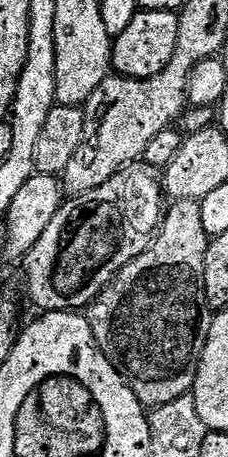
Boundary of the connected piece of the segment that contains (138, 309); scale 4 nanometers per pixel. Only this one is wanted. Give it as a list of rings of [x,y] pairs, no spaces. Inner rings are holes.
[[[172,202],[161,220],[161,230],[147,251],[125,265],[125,269],[121,269],[114,281],[86,308],[85,314],[101,353],[105,353],[117,373],[121,373],[121,377],[129,385],[129,389],[133,389],[137,401],[141,401],[144,408],[154,409],[169,405],[169,401],[177,401],[177,397],[188,394],[195,386],[212,320],[212,316],[207,315],[209,304],[203,289],[208,246],[209,236],[201,221],[198,202]]]

